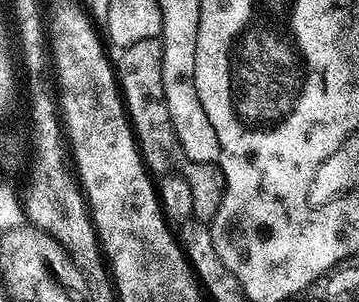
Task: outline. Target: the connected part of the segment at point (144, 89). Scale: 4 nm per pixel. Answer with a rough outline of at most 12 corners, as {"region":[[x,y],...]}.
{"region":[[161,37],[123,46],[118,88],[138,153],[155,175],[192,188],[209,223],[226,191],[213,162],[176,136],[164,96]]}

